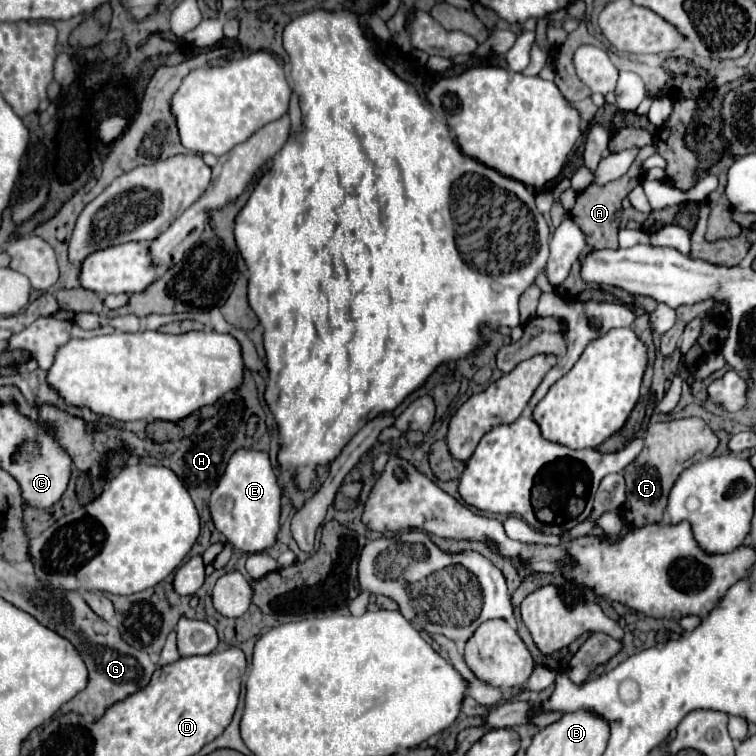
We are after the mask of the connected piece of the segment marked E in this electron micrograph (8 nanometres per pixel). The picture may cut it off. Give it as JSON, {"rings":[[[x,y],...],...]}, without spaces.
{"rings":[[[238,449],[210,497],[212,521],[238,551],[262,553],[276,543],[280,533],[280,497],[282,489],[270,465],[270,455],[266,451]]]}

